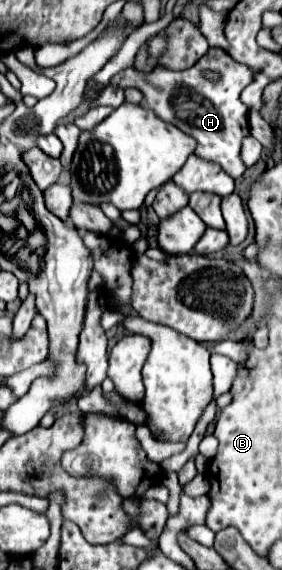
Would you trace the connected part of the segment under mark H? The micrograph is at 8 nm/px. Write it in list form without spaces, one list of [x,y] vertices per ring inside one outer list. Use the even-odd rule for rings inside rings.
[[[210,48],[208,54],[204,54],[192,68],[176,72],[164,66],[156,66],[150,74],[142,74],[134,68],[128,68],[116,74],[110,84],[120,88],[140,88],[146,98],[146,106],[152,108],[158,118],[176,124],[176,128],[180,128],[198,142],[194,150],[196,156],[216,162],[232,178],[240,178],[246,172],[246,166],[240,158],[240,146],[250,132],[248,108],[242,104],[240,92],[250,82],[252,72],[244,64],[232,60],[222,48]],[[204,72],[216,72],[218,80],[208,80]]]

